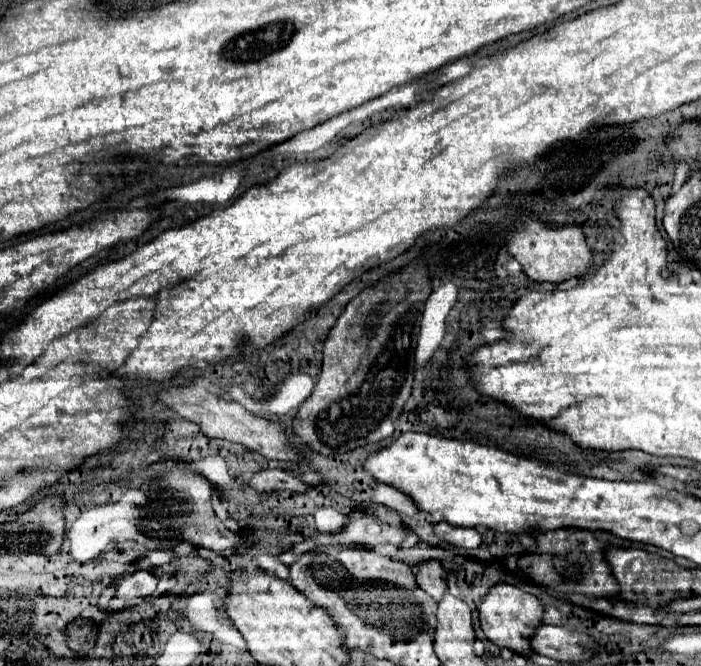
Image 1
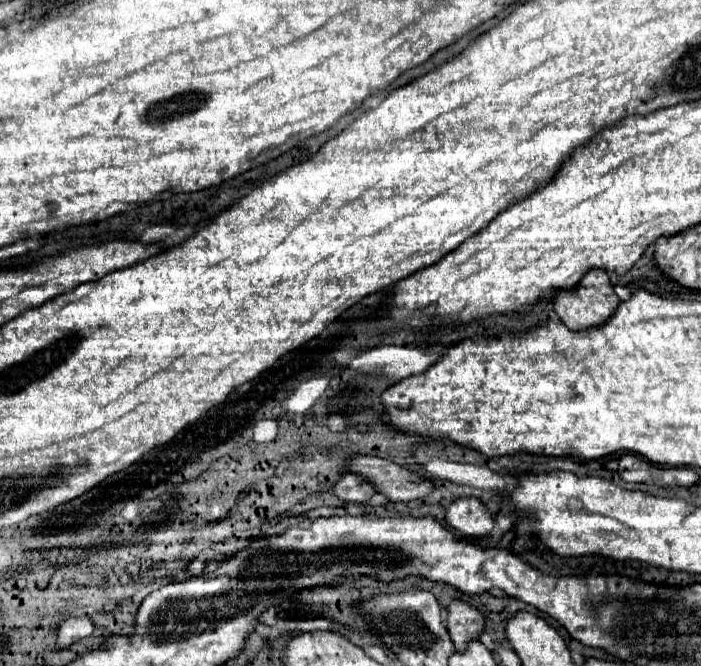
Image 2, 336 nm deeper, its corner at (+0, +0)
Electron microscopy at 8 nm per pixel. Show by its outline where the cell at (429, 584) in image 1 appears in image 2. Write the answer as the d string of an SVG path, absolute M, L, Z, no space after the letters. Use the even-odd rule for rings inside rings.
M454 600L448 606L448 632L456 650L466 650L466 644L478 640L484 632L484 616L476 608Z

